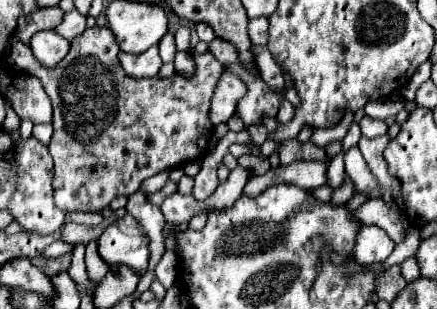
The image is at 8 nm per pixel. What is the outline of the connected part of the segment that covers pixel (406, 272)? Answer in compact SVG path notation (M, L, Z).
M407 258L407 260L401 262L401 274L403 274L403 278L407 282L411 282L411 280L415 280L415 278L421 276L419 274L419 264L415 262L415 258Z

